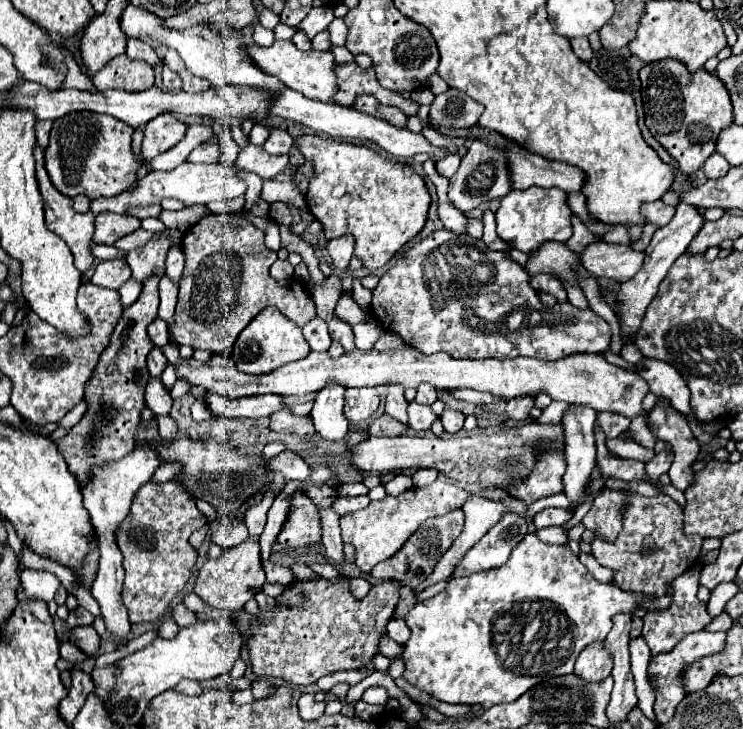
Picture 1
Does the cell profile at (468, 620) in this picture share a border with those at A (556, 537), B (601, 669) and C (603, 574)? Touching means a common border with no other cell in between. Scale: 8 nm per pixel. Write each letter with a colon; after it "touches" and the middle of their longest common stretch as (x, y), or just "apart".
A: touches (548, 542)
B: touches (582, 650)
C: touches (590, 571)

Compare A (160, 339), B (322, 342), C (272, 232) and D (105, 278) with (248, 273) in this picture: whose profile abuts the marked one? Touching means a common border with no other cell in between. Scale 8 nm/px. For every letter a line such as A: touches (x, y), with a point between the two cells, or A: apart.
A: touches (168, 334)
B: touches (308, 321)
C: touches (265, 245)
D: apart

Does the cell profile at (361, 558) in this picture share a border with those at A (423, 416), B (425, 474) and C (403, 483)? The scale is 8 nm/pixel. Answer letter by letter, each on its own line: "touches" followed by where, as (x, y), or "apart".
A: apart
B: touches (428, 484)
C: touches (402, 492)

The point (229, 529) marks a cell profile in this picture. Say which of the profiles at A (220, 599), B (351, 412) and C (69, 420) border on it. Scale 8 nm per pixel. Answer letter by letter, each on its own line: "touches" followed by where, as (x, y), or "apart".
A: touches (236, 546)
B: apart
C: apart

